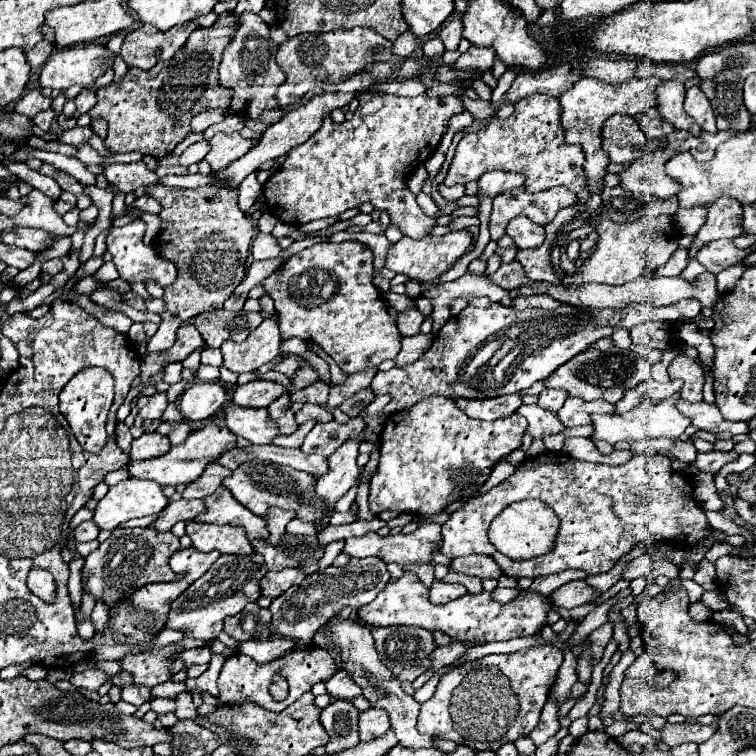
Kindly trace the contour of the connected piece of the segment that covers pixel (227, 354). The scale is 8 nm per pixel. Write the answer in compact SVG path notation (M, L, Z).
M268 316L262 320L258 328L254 328L244 342L224 342L222 356L224 366L232 372L252 372L258 370L262 364L270 362L280 348L280 334L278 322Z

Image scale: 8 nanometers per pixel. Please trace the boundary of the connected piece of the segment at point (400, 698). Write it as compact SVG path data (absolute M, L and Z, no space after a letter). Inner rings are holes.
M340 614L332 616L326 626L322 626L318 632L324 634L324 630L328 632L326 638L332 646L336 646L340 650L340 658L342 658L342 670L348 670L352 680L362 688L362 696L370 702L372 708L384 708L390 714L390 722L392 722L392 730L398 738L398 744L404 748L434 748L434 738L432 736L422 736L416 728L418 722L418 714L420 714L420 704L406 694L400 688L398 678L394 678L388 668L384 668L384 664L378 658L378 652L374 648L374 638L372 638L372 630L364 624L360 624L358 620L352 618L340 618Z

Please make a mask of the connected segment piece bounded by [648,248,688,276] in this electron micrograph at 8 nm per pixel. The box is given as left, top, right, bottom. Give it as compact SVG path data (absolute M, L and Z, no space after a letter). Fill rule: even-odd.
M678 248L670 256L668 264L664 264L660 268L654 268L652 272L648 272L648 276L678 276L686 268L686 264L688 264L688 250L686 248Z

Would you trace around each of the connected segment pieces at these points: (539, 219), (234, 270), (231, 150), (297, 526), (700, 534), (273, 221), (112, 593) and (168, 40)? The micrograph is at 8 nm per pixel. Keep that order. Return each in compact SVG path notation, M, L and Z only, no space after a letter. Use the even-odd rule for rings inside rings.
M522 186L508 190L494 198L492 202L492 214L490 214L490 234L492 240L498 240L504 236L504 228L510 218L524 214L530 216L536 224L548 224L558 210L574 204L574 194L566 190L564 186L544 190L538 194L528 194Z
M156 186L148 188L148 194L162 204L162 228L156 238L156 246L164 258L176 264L178 278L164 290L166 312L158 332L150 338L146 354L166 352L176 342L176 330L192 320L200 312L222 308L224 300L232 296L232 290L242 282L246 274L246 258L250 242L256 234L254 224L240 212L236 204L236 190L204 186L196 190Z
M238 132L234 134L216 134L210 142L210 152L206 154L206 162L210 164L212 172L226 168L232 160L244 156L254 144L252 140L242 138Z
M294 518L286 526L286 532L300 534L300 536L318 536L318 530L320 530L318 522L306 522L306 520L300 520L300 518Z
M544 452L536 458L526 458L516 472L504 480L504 486L492 488L488 494L470 500L460 510L452 512L442 526L442 554L448 558L486 554L492 556L506 576L538 578L558 574L568 568L580 568L588 574L608 572L620 556L636 542L670 540L678 546L692 546L712 536L712 528L700 504L692 498L692 480L688 474L672 470L670 458L664 454L638 454L626 464L608 466L574 460L562 452ZM538 498L546 502L560 518L560 528L554 548L536 558L512 560L498 552L488 540L492 520L510 504Z
M264 212L258 220L257 226L261 232L271 233L278 221L278 218L273 214Z
M116 528L112 530L112 536L86 558L82 568L82 586L96 598L96 602L114 608L146 584L180 580L180 576L176 576L168 566L168 560L176 550L180 550L180 544L172 532L158 534L150 528Z
M188 22L168 32L160 32L152 24L144 24L124 38L120 56L128 66L150 70L156 62L170 60L196 28L194 22Z

